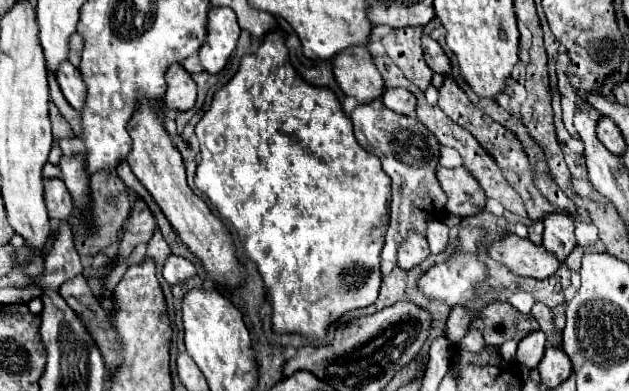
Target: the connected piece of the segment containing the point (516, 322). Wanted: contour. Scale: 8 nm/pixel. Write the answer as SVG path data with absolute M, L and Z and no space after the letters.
M494 302L484 306L482 316L472 322L474 328L482 330L482 336L486 344L500 346L506 340L522 340L526 334L536 330L536 322L532 326L532 320L512 308L508 302Z

